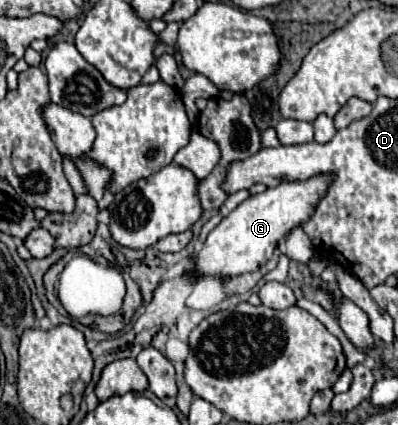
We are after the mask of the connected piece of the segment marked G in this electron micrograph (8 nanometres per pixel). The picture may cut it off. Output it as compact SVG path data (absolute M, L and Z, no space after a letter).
M320 173L304 181L282 181L280 185L242 201L228 217L220 221L220 225L210 231L206 243L194 257L194 273L236 277L248 271L256 271L272 257L280 241L284 241L296 227L304 225L314 215L332 181L332 173Z

